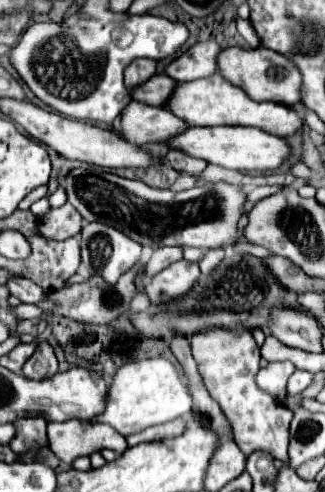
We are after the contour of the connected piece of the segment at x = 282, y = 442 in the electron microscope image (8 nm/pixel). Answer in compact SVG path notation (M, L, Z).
M210 329L204 333L198 333L196 337L190 339L192 347L192 357L198 363L198 371L204 379L204 385L210 393L210 397L220 405L224 415L228 417L232 429L234 429L234 441L242 449L244 455L250 455L254 451L266 451L274 455L274 459L280 459L286 467L286 457L288 457L288 429L294 413L290 413L288 407L278 407L278 403L264 391L258 389L254 383L254 377L260 369L260 349L254 341L252 335L248 335L246 329Z

